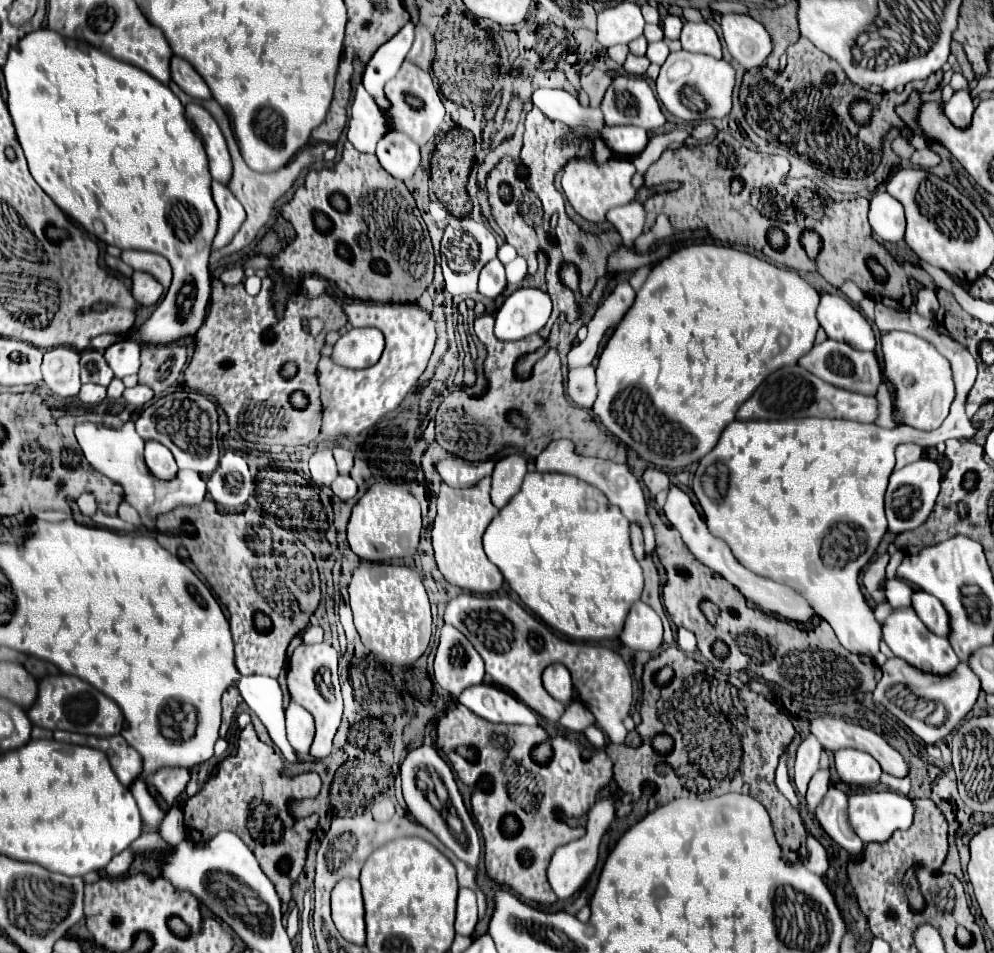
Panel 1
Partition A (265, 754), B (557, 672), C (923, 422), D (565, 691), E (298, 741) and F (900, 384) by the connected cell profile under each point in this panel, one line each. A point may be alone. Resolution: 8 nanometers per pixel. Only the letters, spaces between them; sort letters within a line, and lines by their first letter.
A
B D
C F
E

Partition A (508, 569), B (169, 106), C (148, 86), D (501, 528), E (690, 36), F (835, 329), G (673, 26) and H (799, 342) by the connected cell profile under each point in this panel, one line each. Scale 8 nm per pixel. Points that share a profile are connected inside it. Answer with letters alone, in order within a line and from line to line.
A D
B C
E
F
G
H

